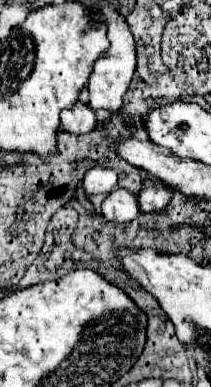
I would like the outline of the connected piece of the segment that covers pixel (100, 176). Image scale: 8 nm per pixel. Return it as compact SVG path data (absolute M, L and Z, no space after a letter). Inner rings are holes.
M93 167L83 177L85 193L111 193L117 185L117 171L107 167Z

